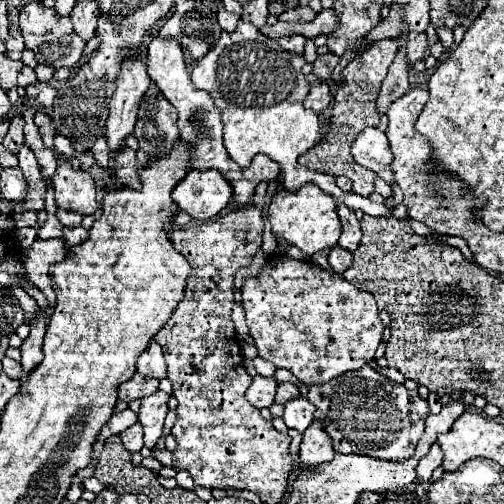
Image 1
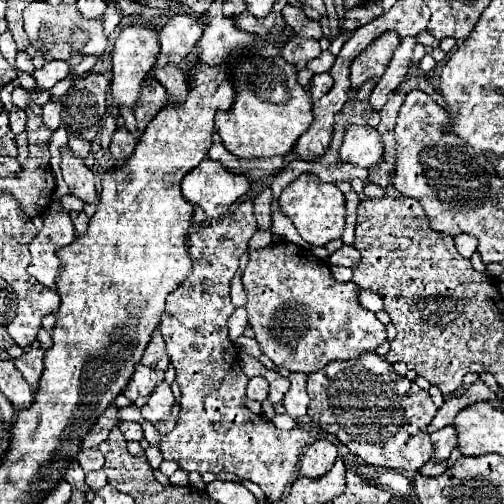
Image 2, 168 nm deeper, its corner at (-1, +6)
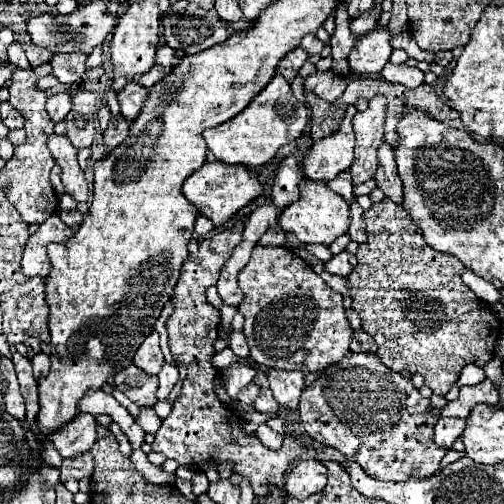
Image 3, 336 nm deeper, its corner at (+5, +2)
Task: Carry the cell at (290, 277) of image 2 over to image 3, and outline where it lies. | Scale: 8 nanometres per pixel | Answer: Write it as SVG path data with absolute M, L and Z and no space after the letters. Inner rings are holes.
M256 245L250 263L238 275L238 287L242 289L242 303L238 309L244 315L244 335L250 345L250 357L272 369L296 369L306 373L320 373L332 363L338 363L348 351L352 341L352 327L344 317L342 295L332 291L320 275L316 275L306 261L286 247L262 247Z

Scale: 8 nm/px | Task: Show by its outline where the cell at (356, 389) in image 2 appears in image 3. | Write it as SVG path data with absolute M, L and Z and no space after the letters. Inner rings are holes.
M346 353L340 363L324 369L318 381L314 381L310 389L302 391L298 411L306 433L314 441L338 449L350 461L356 461L366 471L366 475L380 481L430 477L438 473L440 461L448 451L446 447L434 443L434 425L440 417L440 409L434 407L430 399L422 397L410 379L404 379L400 373L388 369L374 353Z

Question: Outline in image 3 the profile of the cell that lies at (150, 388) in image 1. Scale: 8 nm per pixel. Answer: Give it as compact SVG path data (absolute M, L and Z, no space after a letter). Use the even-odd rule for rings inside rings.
M130 365L122 369L114 377L114 385L136 405L144 407L154 407L156 405L156 389L158 389L158 377L146 375L142 369L136 365Z

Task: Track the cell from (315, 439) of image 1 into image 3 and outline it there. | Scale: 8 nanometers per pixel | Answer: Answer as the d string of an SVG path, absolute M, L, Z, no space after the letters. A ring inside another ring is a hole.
M302 461L286 477L286 491L296 499L306 499L326 487L326 467L320 461Z

